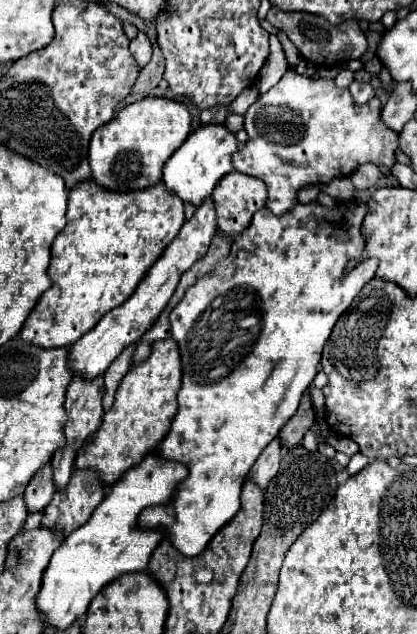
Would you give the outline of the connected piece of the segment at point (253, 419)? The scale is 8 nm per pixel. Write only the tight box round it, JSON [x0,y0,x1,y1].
[138,201,378,557]

